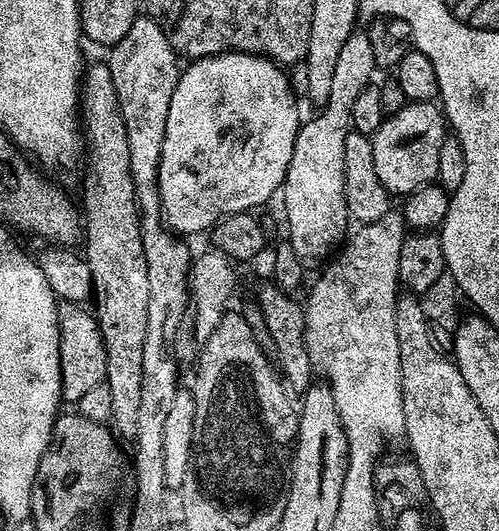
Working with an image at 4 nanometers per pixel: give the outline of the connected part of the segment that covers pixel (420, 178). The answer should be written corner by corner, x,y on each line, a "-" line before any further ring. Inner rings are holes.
406,102
403,110
386,116
379,130
374,132
373,153
375,154
375,174
379,174
379,182
394,197
404,198
419,190
425,184
432,184
436,181
439,170
439,150
443,146
447,135
447,121
445,113
433,102

